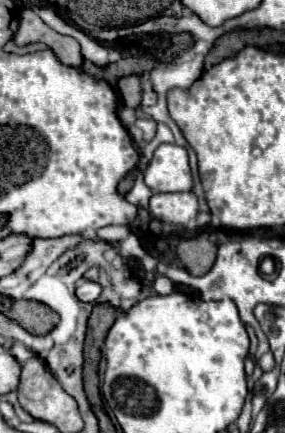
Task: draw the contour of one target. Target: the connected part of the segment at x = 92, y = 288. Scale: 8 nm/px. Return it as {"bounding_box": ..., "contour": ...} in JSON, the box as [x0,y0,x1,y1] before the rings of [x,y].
{"bounding_box":[76,279,102,303],"contour":[[[82,279],[78,285],[76,285],[76,295],[80,301],[84,303],[96,303],[98,297],[102,293],[102,287],[94,281],[88,281],[88,279]]]}

